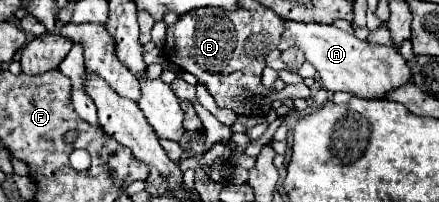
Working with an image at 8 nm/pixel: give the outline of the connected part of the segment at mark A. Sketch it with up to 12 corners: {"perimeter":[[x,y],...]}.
{"perimeter":[[286,21],[328,91],[384,99],[410,83],[394,47]]}

